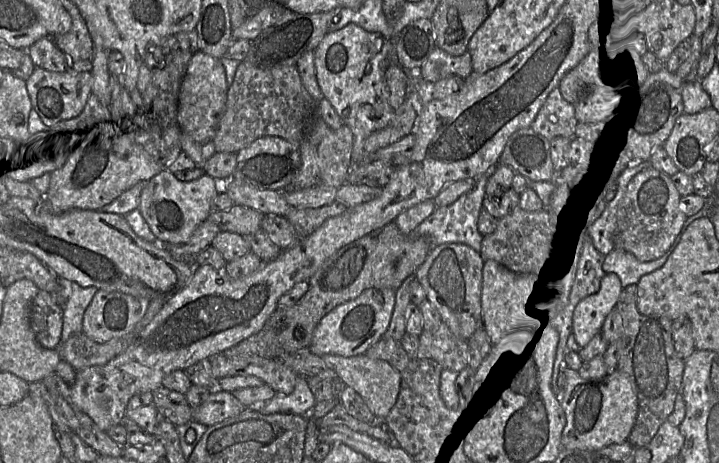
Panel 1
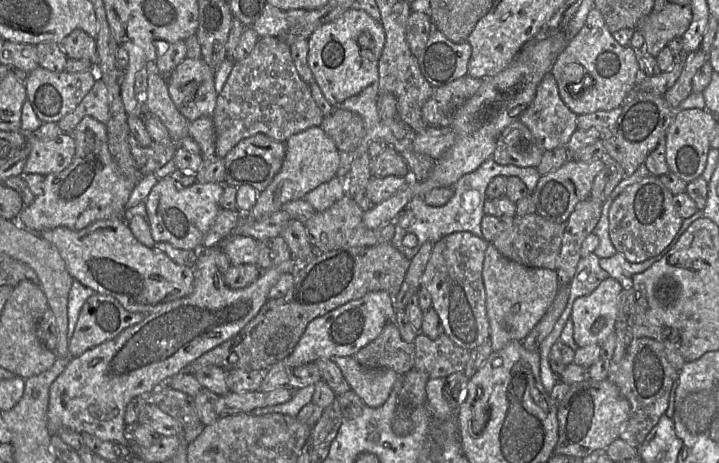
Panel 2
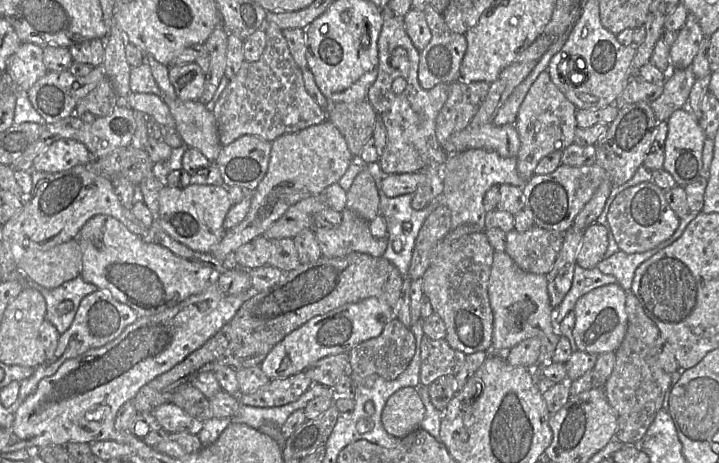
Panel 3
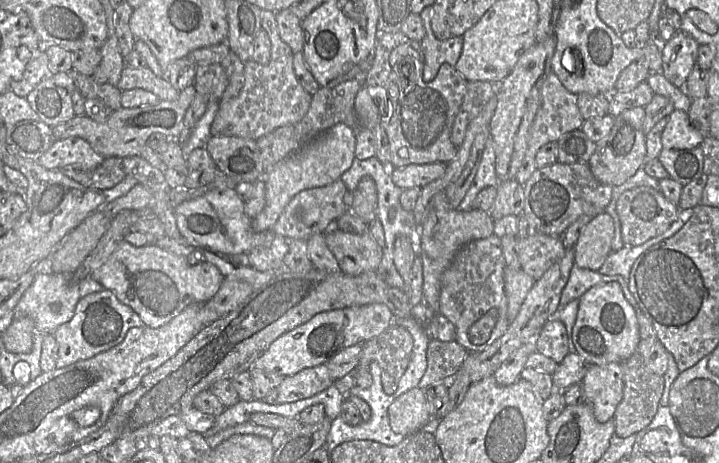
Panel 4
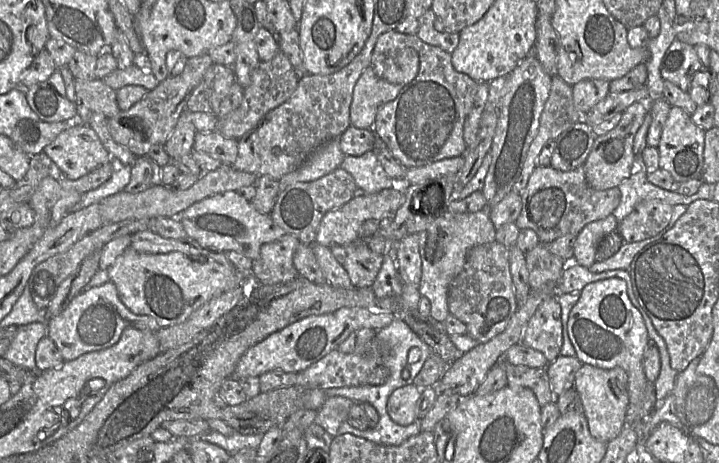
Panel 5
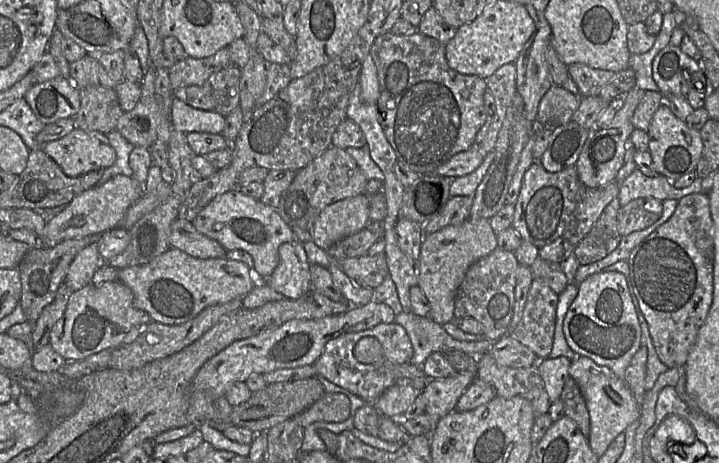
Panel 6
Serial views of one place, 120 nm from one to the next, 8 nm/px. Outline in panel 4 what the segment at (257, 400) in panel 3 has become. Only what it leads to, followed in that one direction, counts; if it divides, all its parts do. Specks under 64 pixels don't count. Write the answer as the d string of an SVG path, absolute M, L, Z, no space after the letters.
M326 364L306 368L287 376L262 400L269 404L284 404L309 398L335 383Z

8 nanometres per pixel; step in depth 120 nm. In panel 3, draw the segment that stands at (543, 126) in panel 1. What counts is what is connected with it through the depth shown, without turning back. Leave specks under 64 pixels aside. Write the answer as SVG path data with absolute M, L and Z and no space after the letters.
M548 70L541 72L520 105L515 120L515 127L520 139L520 149L516 156L517 170L523 179L529 180L534 175L534 170L543 157L556 150L563 151L570 144L574 143L575 131L577 129L576 112L577 108L575 105L552 82Z

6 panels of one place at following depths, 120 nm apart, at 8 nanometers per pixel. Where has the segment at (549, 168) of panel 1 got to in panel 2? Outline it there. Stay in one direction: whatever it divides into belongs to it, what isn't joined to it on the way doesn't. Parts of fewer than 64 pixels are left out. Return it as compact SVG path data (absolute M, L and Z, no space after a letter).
M515 121L498 137L492 159L500 165L537 168L543 154L529 129Z

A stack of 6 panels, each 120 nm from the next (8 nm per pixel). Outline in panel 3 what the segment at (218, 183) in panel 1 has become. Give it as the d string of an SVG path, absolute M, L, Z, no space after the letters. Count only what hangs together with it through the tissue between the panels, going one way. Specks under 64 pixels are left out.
M166 183L159 193L158 201L159 229L195 252L211 253L226 233L223 223L233 204L224 185L190 184L180 188Z

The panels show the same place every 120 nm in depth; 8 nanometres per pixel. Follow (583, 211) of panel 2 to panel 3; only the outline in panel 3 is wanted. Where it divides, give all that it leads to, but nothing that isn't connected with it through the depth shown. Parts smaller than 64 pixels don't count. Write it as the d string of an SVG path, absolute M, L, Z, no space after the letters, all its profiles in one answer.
M572 227L564 233L563 244L552 269L546 274L547 289L552 308L557 308L571 288L576 256L584 230Z

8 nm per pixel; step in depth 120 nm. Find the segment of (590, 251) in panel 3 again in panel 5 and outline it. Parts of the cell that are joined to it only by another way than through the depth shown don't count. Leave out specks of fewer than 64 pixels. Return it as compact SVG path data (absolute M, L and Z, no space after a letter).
M613 214L587 224L577 235L573 262L589 268L593 265L600 241L609 233L617 231L618 221Z

